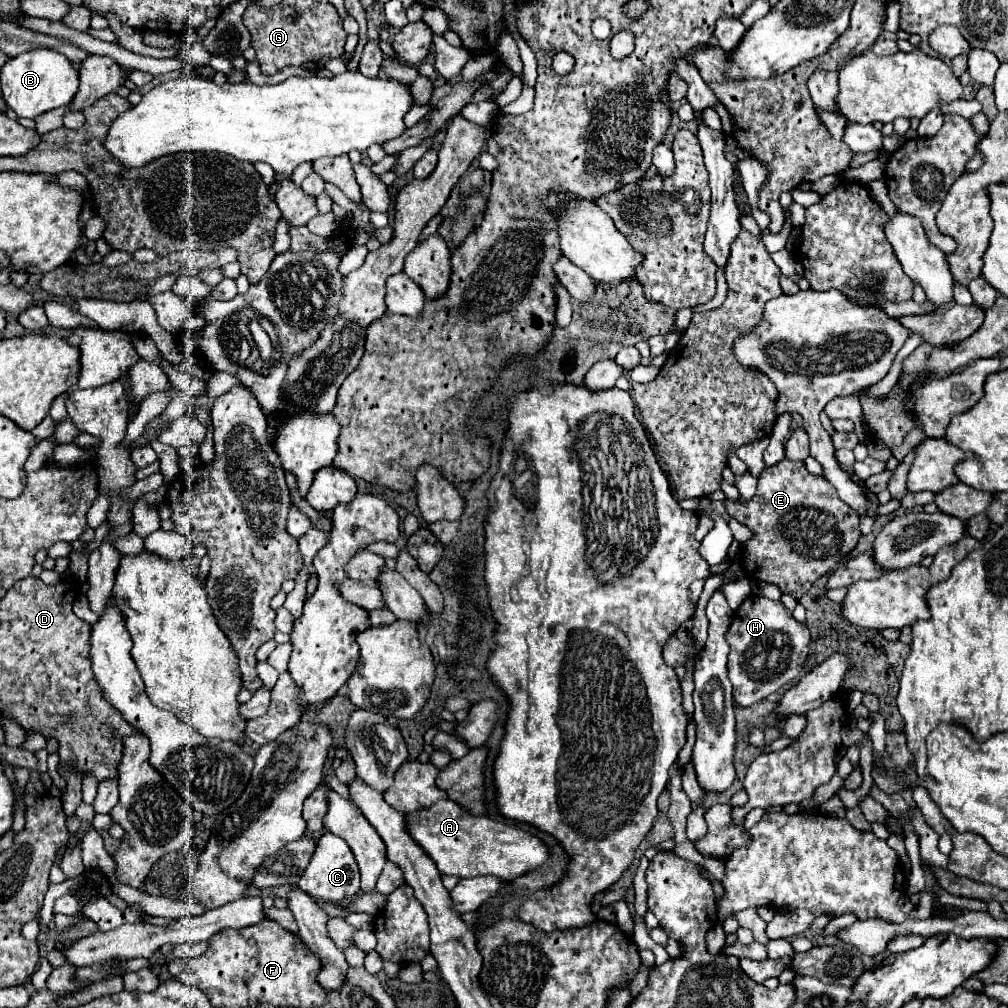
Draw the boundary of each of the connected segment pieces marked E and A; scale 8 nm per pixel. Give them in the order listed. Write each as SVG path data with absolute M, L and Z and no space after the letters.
M784 459L774 467L762 469L762 473L758 475L758 491L750 501L744 501L740 497L738 501L726 499L724 503L728 515L734 517L738 523L746 525L754 533L752 539L742 543L740 547L740 565L744 575L764 583L772 583L780 587L782 593L788 593L794 599L800 599L800 595L804 595L804 591L808 591L808 587L816 579L834 571L844 559L844 555L848 555L860 539L858 513L838 497L836 489L824 477L808 473L804 463L798 461Z
M440 799L432 807L406 813L406 831L436 863L442 875L494 875L498 879L510 881L540 867L548 859L548 847L538 837L524 833L520 827L510 823L474 817L450 799Z

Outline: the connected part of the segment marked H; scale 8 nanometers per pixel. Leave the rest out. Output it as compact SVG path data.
M750 595L734 613L726 639L730 645L728 669L734 687L734 703L736 707L750 707L800 675L808 657L810 631L806 625L796 623L780 601Z

